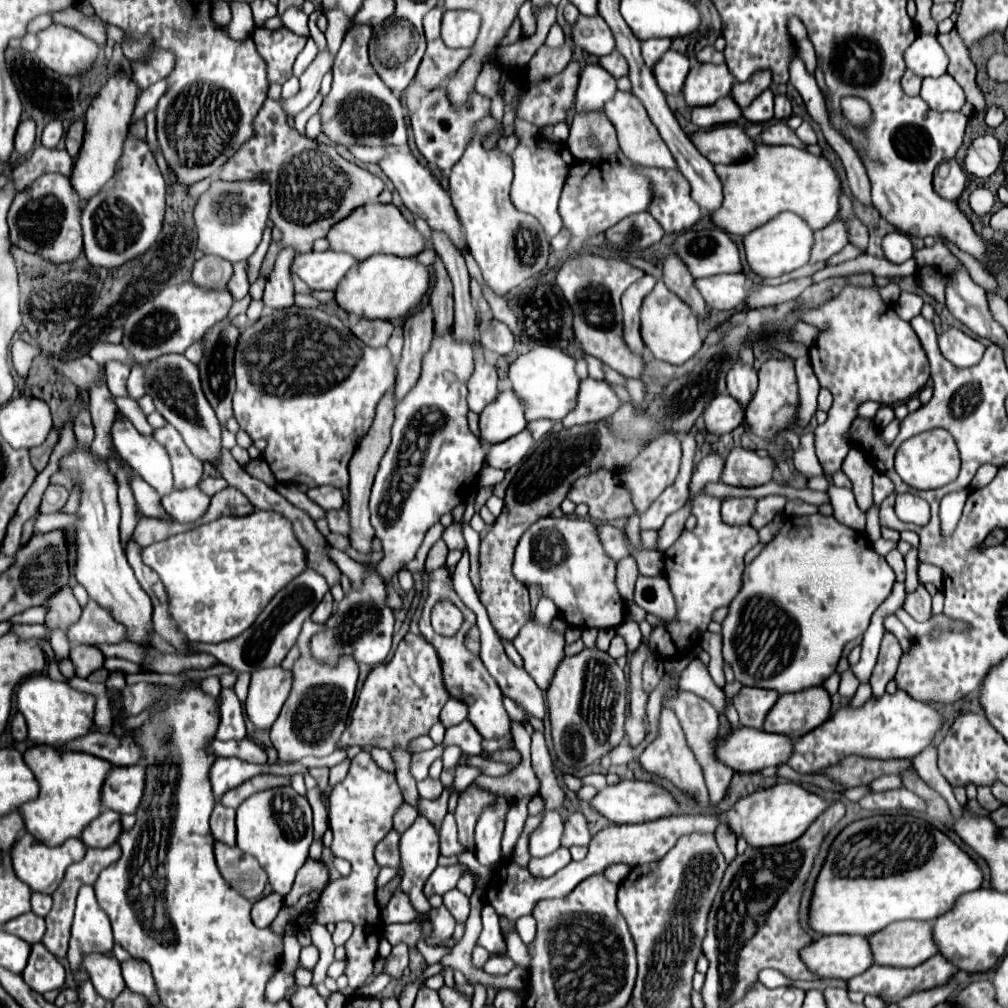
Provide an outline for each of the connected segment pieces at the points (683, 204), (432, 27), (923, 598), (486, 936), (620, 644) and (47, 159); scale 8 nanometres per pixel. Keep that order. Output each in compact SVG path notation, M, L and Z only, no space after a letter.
M643 168L651 180L655 180L655 204L651 204L649 212L663 226L665 234L683 232L699 222L701 208L691 198L691 188L681 172L663 172Z
M439 2L431 12L427 12L427 16L423 18L423 28L425 28L425 36L427 40L439 38L441 34L441 18L443 18L443 4Z
M917 586L917 590L909 592L903 604L903 610L907 614L911 614L917 622L925 622L929 620L929 612L931 612L931 596L925 590L925 586Z
M487 904L481 910L481 920L483 920L483 932L477 940L477 946L483 946L489 954L497 954L499 948L503 948L503 934L501 934L495 912L491 912Z
M615 636L615 638L611 640L611 646L609 646L607 654L609 654L611 658L619 658L619 656L625 656L625 654L627 654L627 648L625 648L625 642L623 642L621 636Z
M43 146L35 148L33 154L13 170L15 186L23 190L27 184L37 180L45 172L61 172L65 176L71 174L73 160L69 158L67 150L47 150Z

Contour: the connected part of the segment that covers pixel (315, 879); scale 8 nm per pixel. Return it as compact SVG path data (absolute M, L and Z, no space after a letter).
M307 860L303 864L303 868L297 872L295 884L291 888L291 892L285 896L285 904L295 904L299 900L301 894L311 892L311 890L323 890L327 884L329 876L327 876L327 868L317 862L317 860Z

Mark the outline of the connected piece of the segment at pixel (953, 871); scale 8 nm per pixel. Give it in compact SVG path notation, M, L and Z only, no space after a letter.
M879 814L849 824L833 842L821 868L811 900L809 924L819 934L863 934L873 936L899 920L937 920L953 910L959 896L979 890L983 884L981 868L949 836L927 820L911 814Z

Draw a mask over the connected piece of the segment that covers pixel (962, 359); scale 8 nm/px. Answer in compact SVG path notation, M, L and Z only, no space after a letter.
M949 328L947 332L943 332L939 336L939 348L941 354L959 368L975 366L985 352L985 346L979 340L967 336L959 328Z

